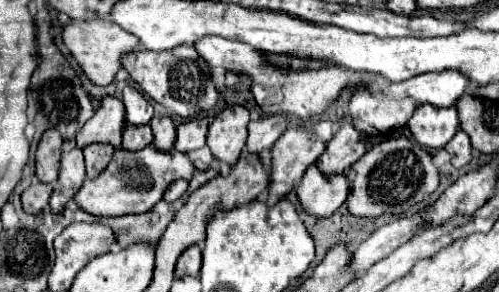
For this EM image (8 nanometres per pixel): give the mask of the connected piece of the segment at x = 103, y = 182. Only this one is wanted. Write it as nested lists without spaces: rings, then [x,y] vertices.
[[[148,145],[140,151],[126,151],[120,149],[114,153],[110,165],[98,179],[84,181],[82,189],[76,193],[74,201],[92,215],[114,217],[114,215],[130,215],[130,213],[146,213],[152,209],[160,199],[164,189],[176,181],[186,179],[190,181],[194,175],[194,163],[188,159],[186,153],[172,151],[158,151],[154,145]]]

